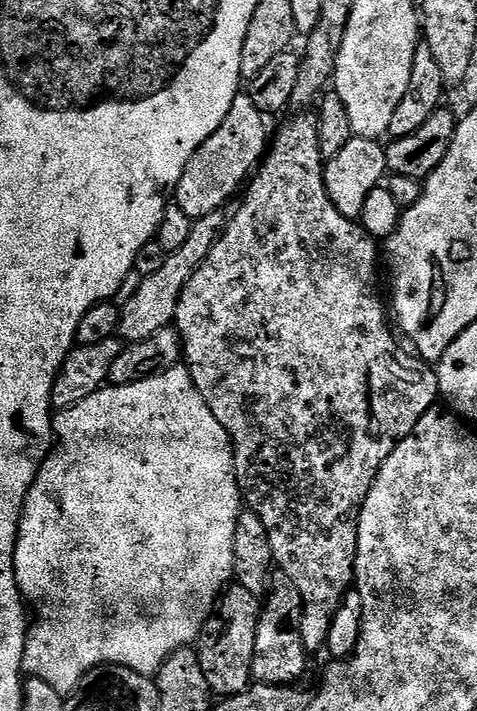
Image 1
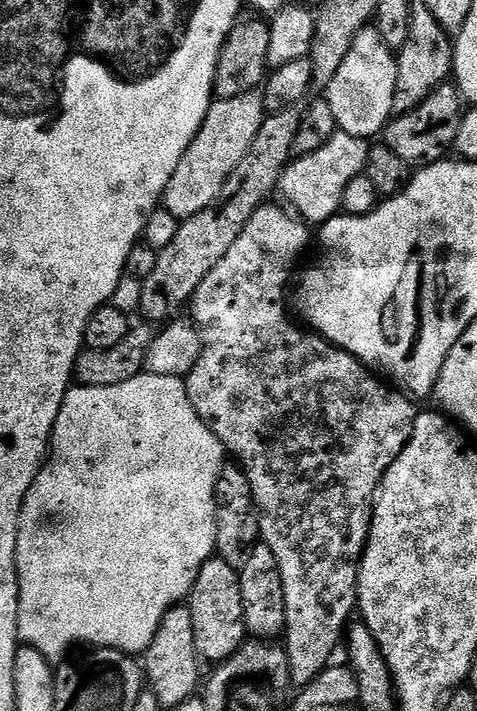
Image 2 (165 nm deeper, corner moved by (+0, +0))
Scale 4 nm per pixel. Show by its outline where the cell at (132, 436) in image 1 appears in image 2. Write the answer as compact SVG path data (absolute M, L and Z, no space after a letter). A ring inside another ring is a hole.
M145 371L118 386L69 387L66 398L54 422L48 458L40 468L38 478L30 486L20 511L16 539L16 573L18 574L18 640L21 645L38 650L47 660L60 662L75 644L88 644L93 649L113 648L119 652L142 654L154 642L154 634L162 626L162 618L174 607L191 597L192 587L208 560L216 556L216 483L226 463L226 453L220 440L198 418L188 397L184 380L179 376L159 376Z

